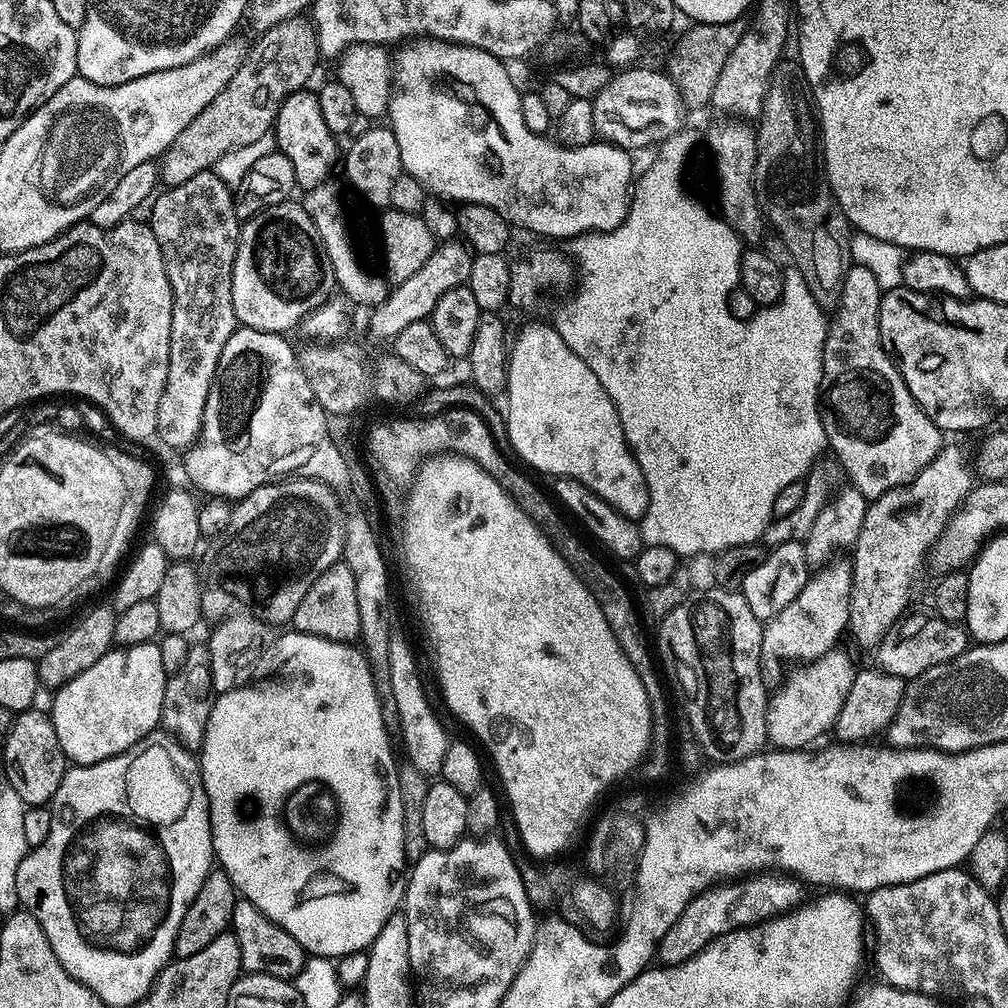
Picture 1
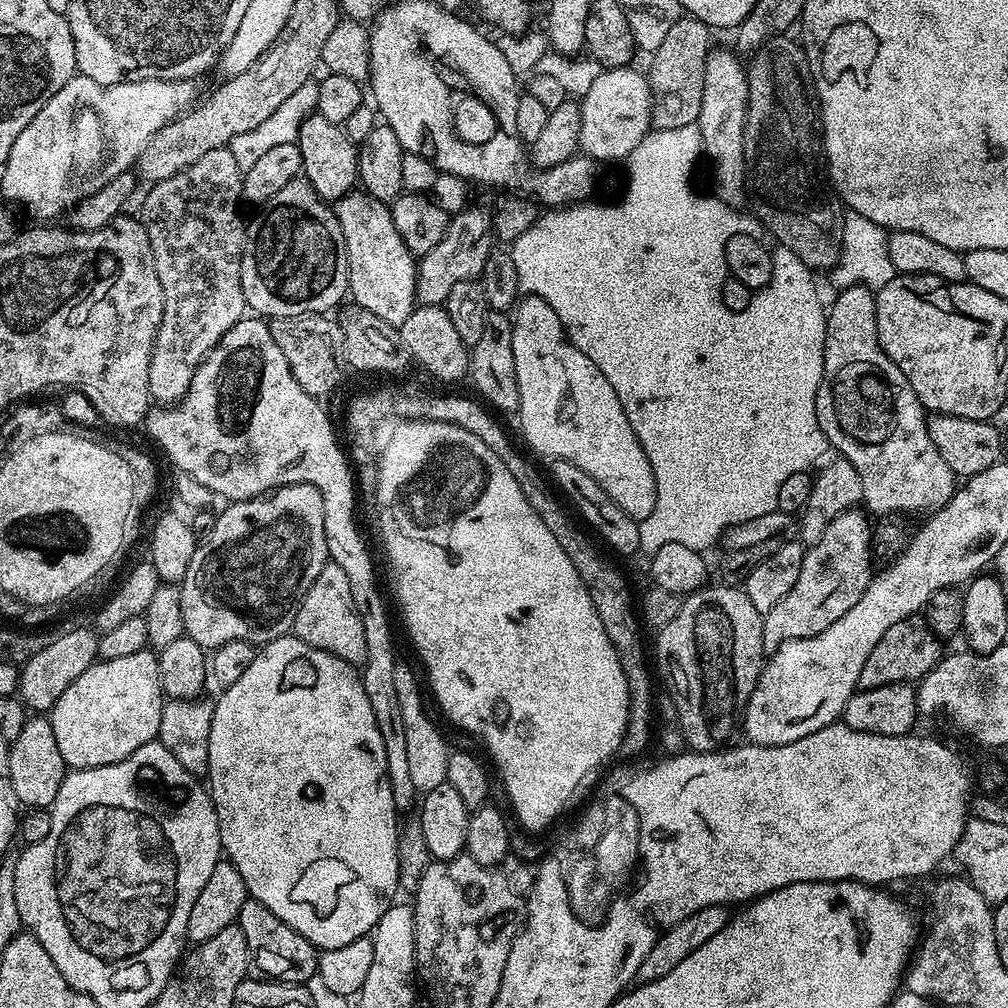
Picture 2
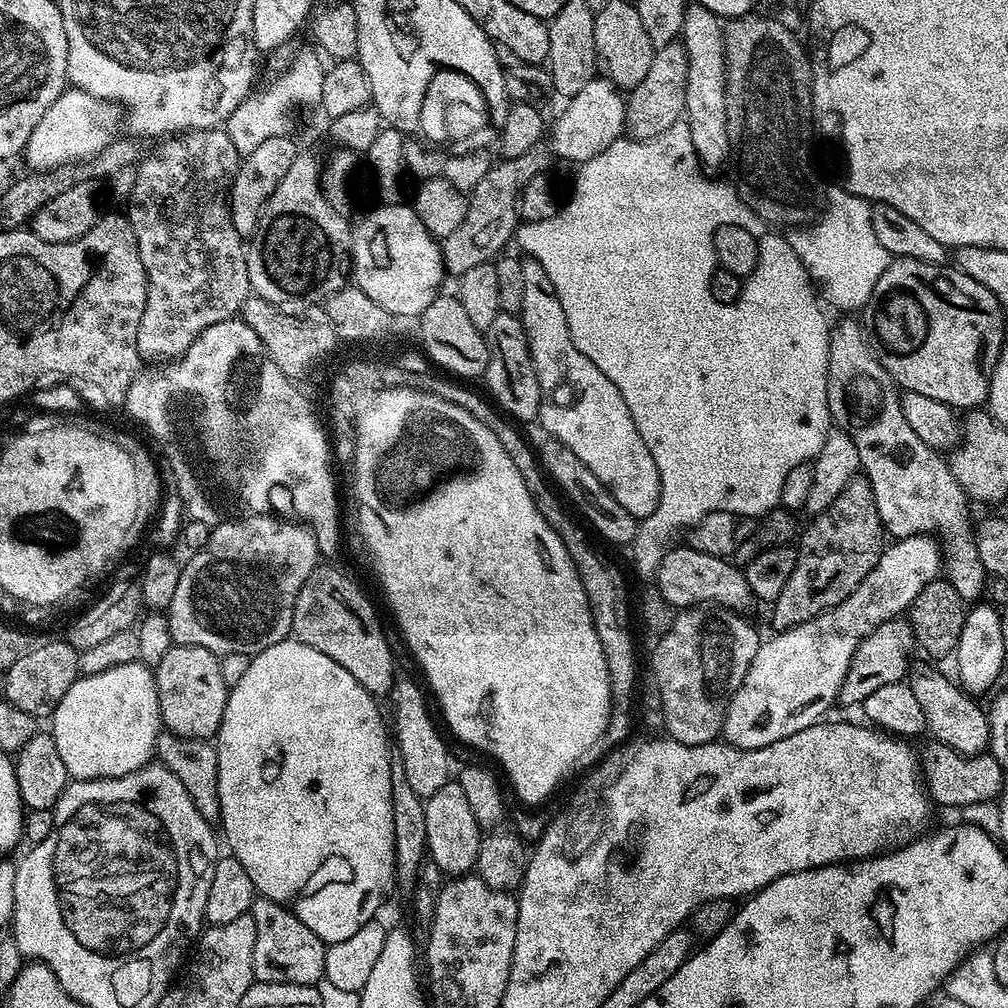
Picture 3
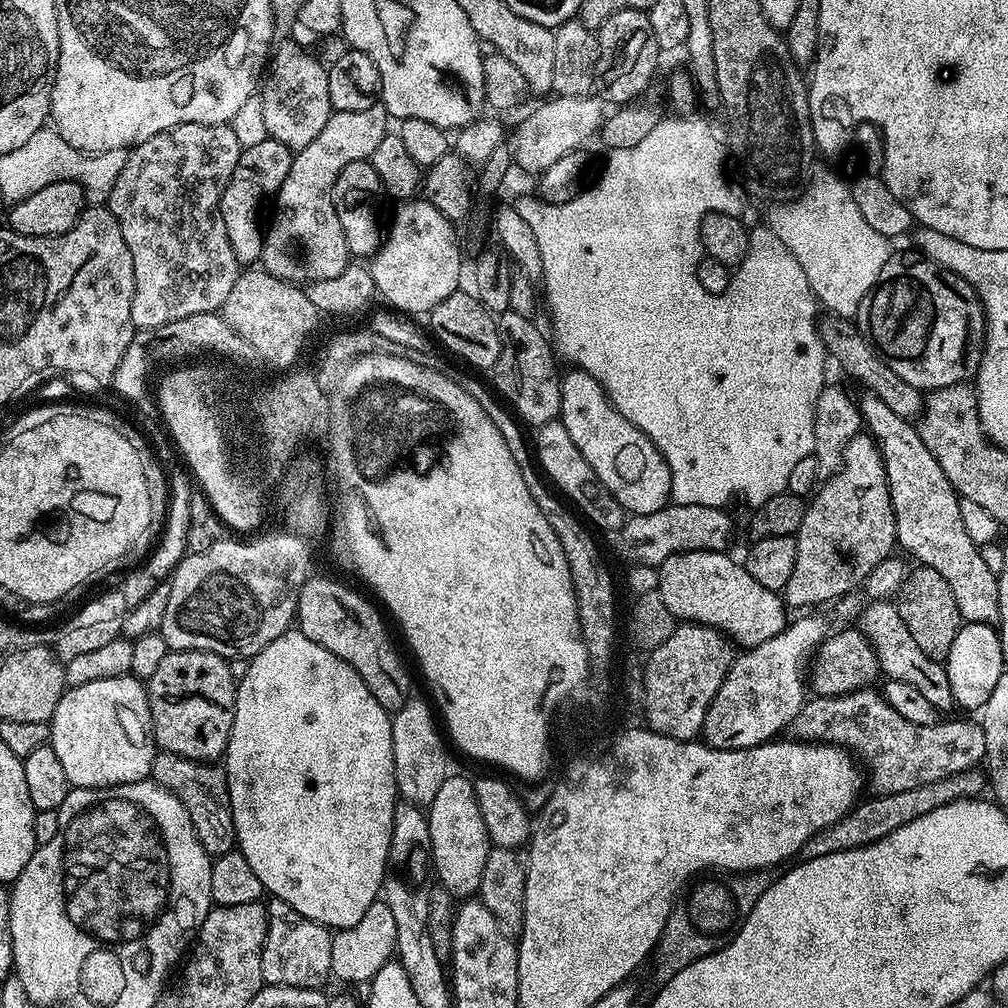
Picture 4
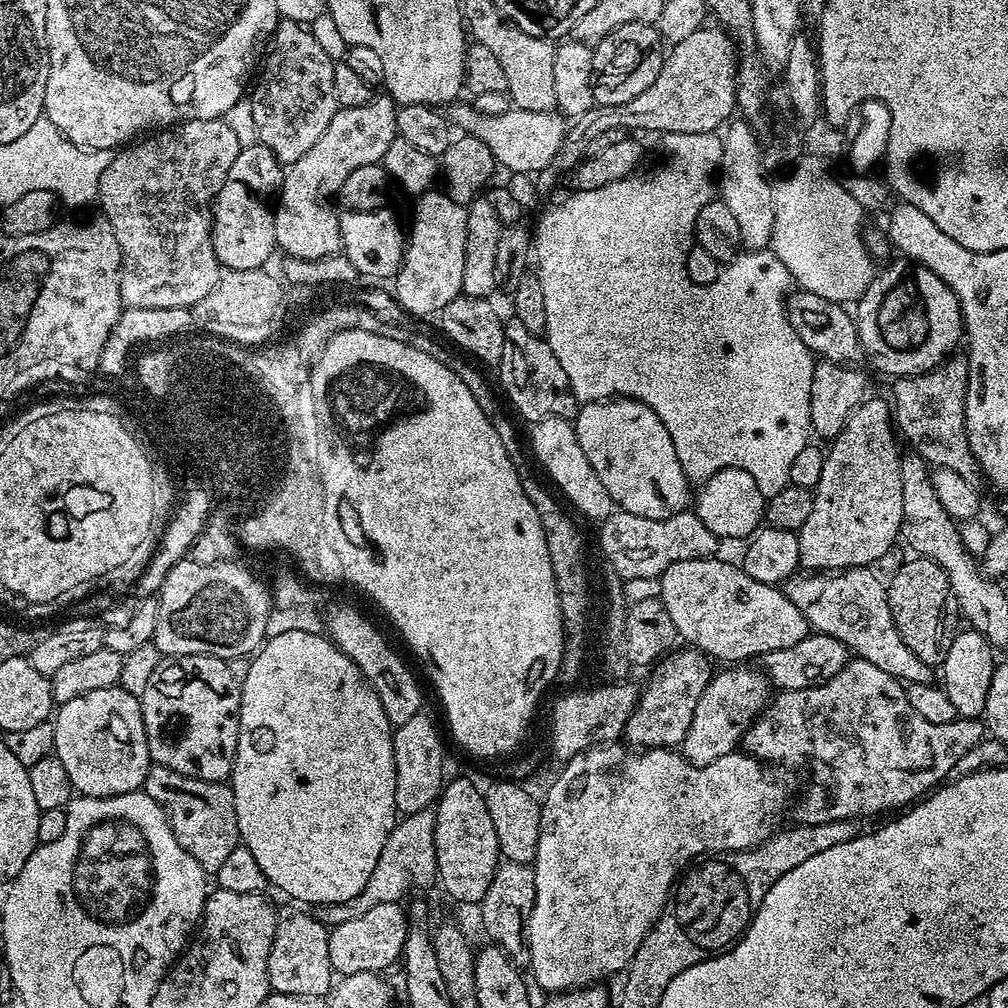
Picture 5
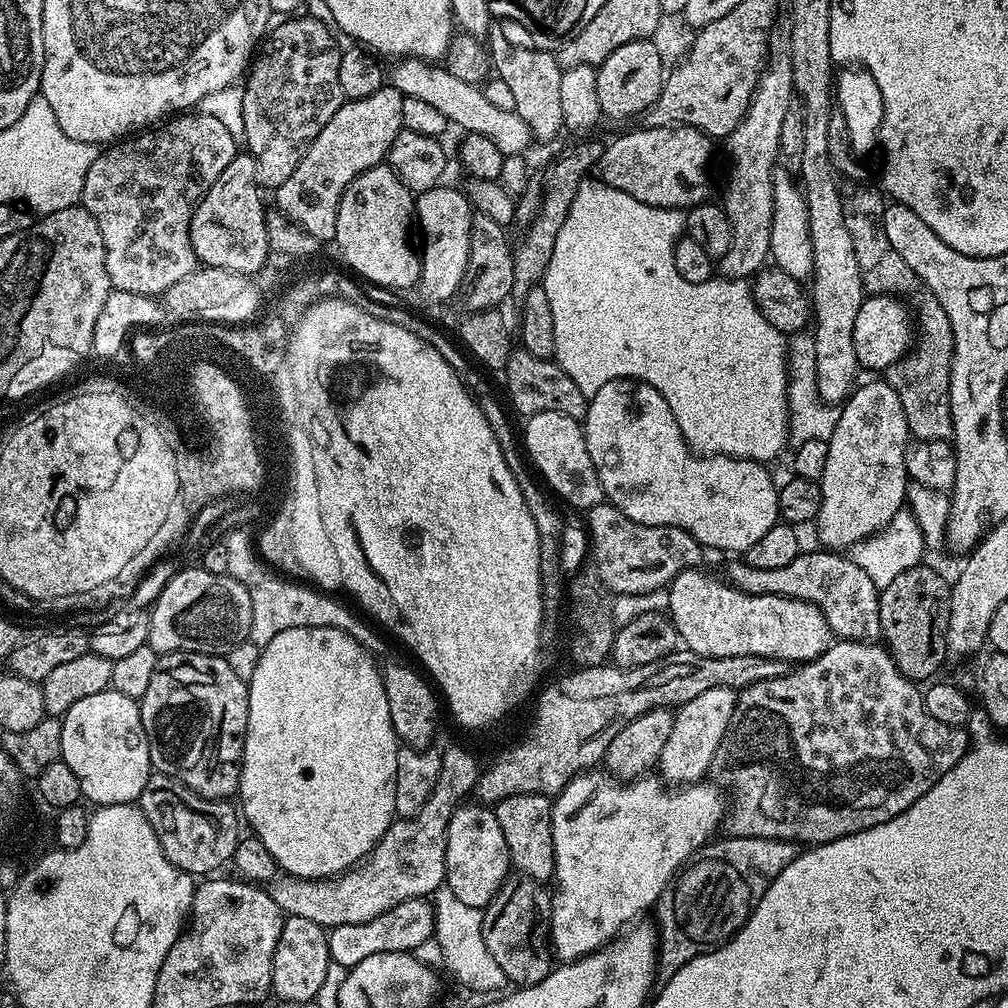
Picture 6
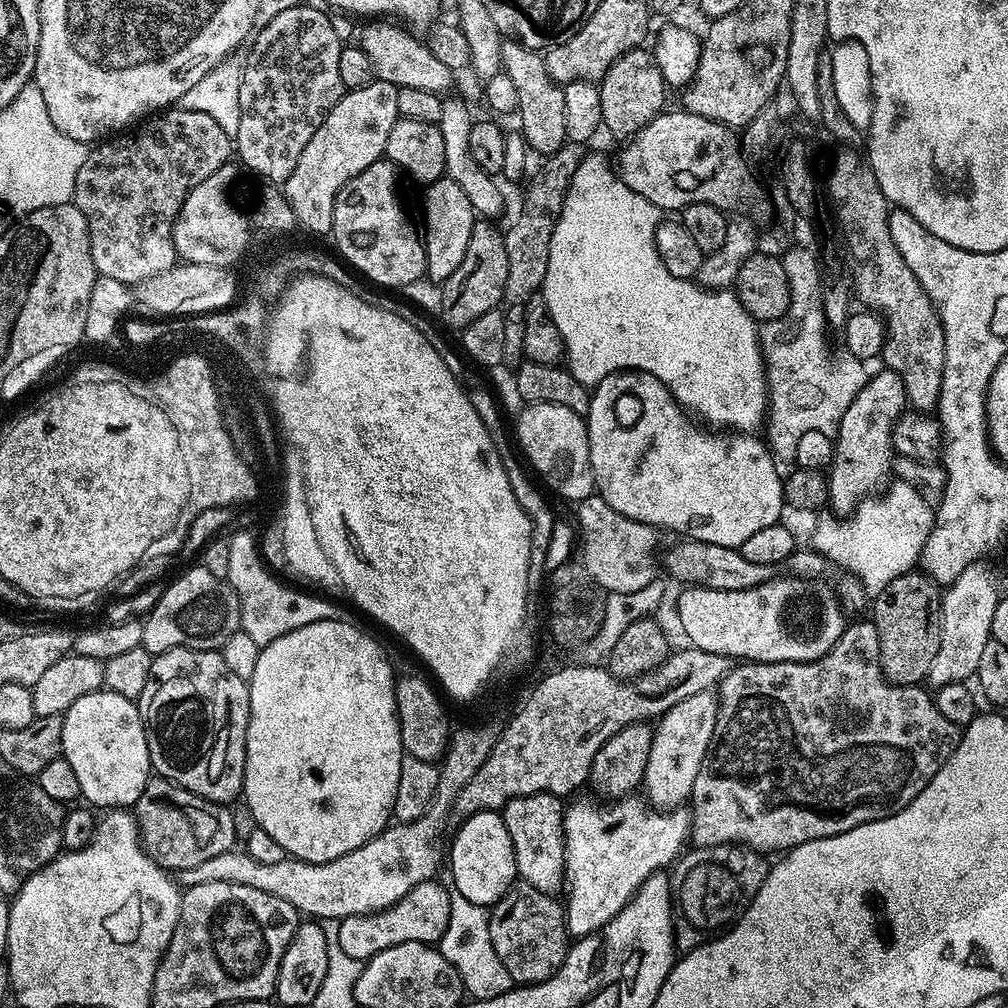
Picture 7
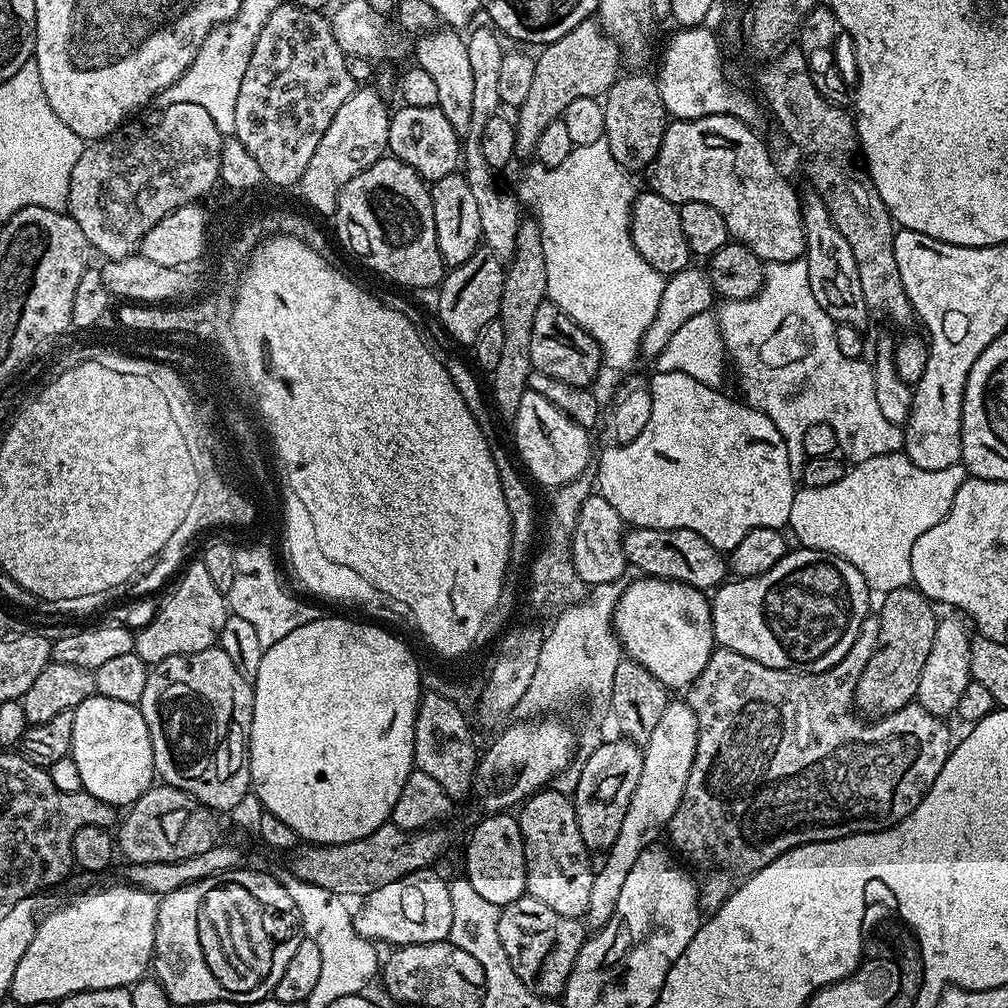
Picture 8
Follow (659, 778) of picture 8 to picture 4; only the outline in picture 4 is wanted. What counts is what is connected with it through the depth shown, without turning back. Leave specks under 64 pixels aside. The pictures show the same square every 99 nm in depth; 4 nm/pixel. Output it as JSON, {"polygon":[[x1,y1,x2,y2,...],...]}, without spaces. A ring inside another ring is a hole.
{"polygon":[[800,614,791,621,787,628,783,628,774,638,762,642,756,648,741,651,735,657,718,690,714,694,714,702,710,702,710,710,706,710,703,743,711,748,722,750,738,750,739,748,753,748,759,744,766,744,769,740,775,740,780,732,791,725,794,717,804,709,806,695,806,673,819,649,821,642,830,635,828,624,820,616,808,616,812,614]]}

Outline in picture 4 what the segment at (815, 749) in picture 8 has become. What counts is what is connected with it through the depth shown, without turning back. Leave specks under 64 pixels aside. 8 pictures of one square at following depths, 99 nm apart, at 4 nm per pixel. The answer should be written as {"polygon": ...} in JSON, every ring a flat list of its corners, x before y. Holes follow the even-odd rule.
{"polygon":[[872,686,859,688,845,696,816,696,809,699,804,709,792,720,790,732,797,740,839,744,861,757,868,756,873,770,876,771,875,791,880,794,914,790,914,786,938,782,947,776,971,773,971,768,979,760,981,763,986,756,983,747,978,746,978,728,975,723,959,724,958,721,952,720,946,724,937,722,930,726,914,726,914,722,906,722,906,718,902,718,902,714,898,714,886,703,883,695]]}

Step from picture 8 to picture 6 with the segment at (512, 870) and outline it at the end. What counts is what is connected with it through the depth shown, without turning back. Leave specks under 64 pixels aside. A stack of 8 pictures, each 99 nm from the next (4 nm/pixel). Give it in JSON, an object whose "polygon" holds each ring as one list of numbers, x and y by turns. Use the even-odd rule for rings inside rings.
{"polygon":[[479,802,468,803,461,803,448,823,444,879,446,886,454,890,454,895,466,902,466,906,483,910,508,879,510,861,506,838,502,838,502,826,498,826,495,811]]}

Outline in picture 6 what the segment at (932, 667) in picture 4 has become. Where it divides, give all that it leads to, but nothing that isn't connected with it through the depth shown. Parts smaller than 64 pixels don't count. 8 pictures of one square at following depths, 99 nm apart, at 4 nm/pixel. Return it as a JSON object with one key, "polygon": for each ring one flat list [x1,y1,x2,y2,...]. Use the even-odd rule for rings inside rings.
{"polygon":[[819,550,820,552,801,551,794,562,786,566,777,566,775,570,758,570,742,558,732,558,728,564,726,579,733,588,746,594,770,594,771,596,789,596,791,600,805,600,822,613,828,623,833,637,842,640,881,639,878,606,880,589,870,582,866,570,858,566,847,555,836,550]]}

